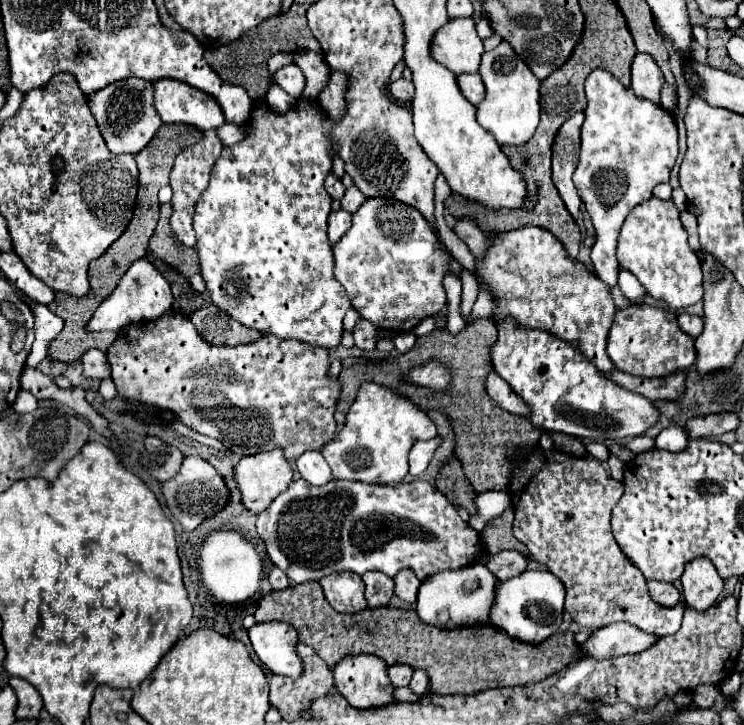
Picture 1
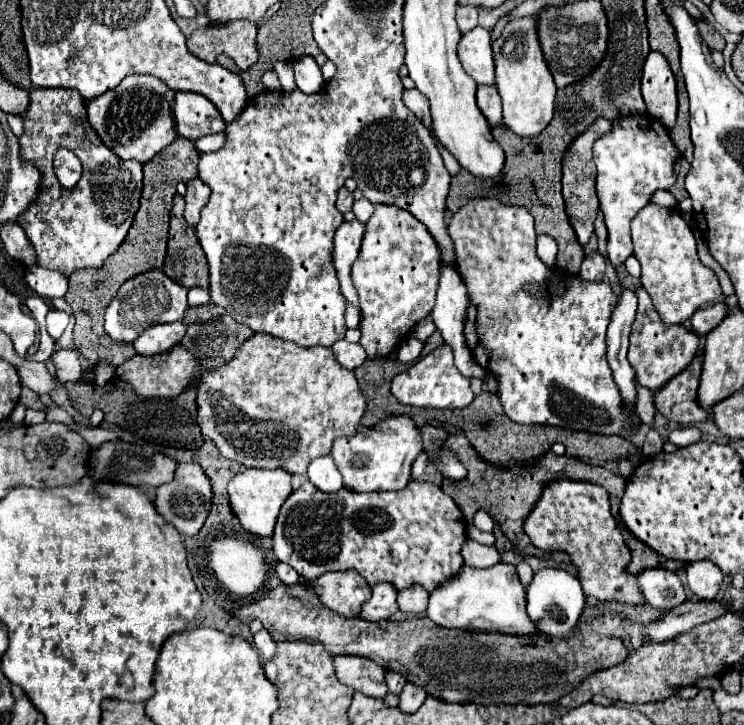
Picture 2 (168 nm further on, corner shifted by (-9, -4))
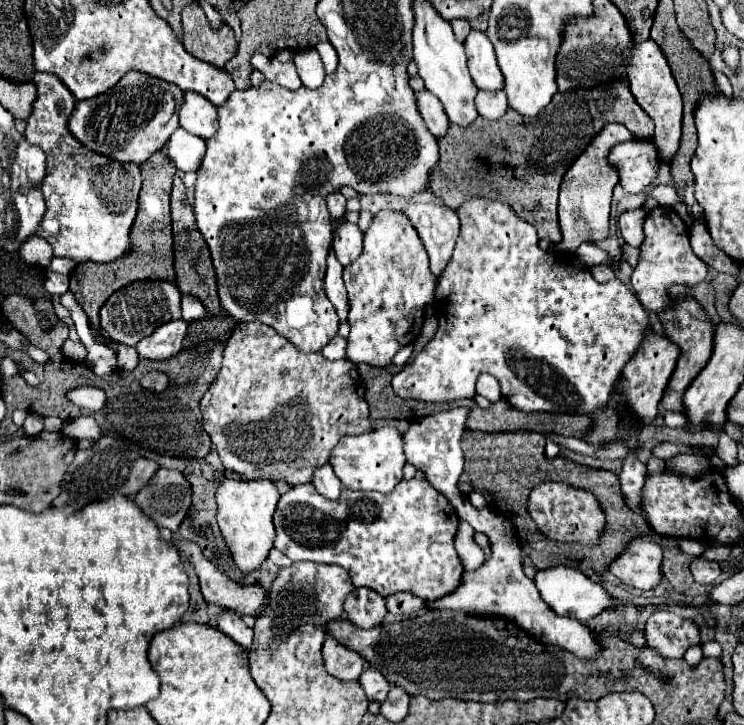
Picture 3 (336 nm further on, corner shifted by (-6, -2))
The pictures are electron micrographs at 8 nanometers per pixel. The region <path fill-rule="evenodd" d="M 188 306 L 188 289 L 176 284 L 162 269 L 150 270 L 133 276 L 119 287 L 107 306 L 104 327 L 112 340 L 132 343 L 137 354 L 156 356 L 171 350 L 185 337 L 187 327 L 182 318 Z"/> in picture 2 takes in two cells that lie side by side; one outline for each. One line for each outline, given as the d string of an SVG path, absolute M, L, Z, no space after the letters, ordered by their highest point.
M162 269L150 270L133 276L119 287L117 295L107 306L104 327L112 340L133 343L151 325L182 321L188 306L188 289L176 284Z
M183 321L154 324L141 332L132 344L137 354L156 356L171 350L176 344L181 343L186 331L187 327Z

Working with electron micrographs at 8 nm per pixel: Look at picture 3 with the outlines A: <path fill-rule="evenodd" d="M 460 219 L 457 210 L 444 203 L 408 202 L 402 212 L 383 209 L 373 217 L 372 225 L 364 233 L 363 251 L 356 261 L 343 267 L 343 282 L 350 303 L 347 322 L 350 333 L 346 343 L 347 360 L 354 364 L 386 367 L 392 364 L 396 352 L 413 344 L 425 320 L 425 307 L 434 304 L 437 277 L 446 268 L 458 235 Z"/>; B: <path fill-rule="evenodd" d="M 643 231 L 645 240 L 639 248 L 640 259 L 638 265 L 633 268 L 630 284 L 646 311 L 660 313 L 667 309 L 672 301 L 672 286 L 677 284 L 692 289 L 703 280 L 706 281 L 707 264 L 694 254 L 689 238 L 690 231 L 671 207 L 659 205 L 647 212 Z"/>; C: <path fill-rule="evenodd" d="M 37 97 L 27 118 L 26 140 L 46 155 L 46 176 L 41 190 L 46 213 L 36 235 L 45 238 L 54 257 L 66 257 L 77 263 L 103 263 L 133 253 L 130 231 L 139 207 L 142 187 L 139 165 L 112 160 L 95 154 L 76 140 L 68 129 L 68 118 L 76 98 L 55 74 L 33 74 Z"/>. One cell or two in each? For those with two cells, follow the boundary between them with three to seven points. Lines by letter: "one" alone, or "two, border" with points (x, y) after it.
A: two, border (401, 212), (408, 218), (423, 245), (428, 256), (429, 269), (437, 276)
B: one
C: one

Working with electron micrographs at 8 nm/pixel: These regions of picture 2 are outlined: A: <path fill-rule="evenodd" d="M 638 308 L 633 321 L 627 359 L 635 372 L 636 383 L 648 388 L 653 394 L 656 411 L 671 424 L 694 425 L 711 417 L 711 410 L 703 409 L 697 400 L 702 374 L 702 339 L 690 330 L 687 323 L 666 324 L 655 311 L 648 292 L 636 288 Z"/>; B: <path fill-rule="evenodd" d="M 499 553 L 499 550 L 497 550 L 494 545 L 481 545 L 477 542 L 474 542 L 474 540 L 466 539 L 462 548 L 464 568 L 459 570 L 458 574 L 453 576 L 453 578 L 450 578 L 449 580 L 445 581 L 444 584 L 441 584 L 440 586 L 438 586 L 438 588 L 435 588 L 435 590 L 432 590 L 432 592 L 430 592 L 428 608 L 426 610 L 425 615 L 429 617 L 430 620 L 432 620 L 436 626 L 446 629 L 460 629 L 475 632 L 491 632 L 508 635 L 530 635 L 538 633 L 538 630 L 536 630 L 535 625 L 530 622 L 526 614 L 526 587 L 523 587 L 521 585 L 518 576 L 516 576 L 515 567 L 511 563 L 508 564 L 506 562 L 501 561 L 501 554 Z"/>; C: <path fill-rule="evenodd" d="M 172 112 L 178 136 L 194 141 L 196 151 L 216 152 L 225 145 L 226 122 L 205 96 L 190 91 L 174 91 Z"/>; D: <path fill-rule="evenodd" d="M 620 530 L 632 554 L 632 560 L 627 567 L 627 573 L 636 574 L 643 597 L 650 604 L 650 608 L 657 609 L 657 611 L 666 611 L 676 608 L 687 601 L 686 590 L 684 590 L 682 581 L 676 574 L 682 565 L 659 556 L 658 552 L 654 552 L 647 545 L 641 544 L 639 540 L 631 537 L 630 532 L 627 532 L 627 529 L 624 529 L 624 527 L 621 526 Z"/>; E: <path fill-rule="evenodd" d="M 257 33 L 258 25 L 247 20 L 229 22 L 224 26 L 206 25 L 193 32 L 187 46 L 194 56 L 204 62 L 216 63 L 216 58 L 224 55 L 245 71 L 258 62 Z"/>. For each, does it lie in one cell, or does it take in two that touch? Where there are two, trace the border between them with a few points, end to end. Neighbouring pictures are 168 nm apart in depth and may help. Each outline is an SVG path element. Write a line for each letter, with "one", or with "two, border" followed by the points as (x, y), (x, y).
A: two, border (701, 347), (681, 371), (654, 393)
B: two, border (502, 561), (486, 568), (464, 565)
C: two, border (223, 132), (208, 133), (199, 136), (194, 141)
D: two, border (675, 573), (666, 568), (650, 567), (644, 568), (636, 575)
E: one

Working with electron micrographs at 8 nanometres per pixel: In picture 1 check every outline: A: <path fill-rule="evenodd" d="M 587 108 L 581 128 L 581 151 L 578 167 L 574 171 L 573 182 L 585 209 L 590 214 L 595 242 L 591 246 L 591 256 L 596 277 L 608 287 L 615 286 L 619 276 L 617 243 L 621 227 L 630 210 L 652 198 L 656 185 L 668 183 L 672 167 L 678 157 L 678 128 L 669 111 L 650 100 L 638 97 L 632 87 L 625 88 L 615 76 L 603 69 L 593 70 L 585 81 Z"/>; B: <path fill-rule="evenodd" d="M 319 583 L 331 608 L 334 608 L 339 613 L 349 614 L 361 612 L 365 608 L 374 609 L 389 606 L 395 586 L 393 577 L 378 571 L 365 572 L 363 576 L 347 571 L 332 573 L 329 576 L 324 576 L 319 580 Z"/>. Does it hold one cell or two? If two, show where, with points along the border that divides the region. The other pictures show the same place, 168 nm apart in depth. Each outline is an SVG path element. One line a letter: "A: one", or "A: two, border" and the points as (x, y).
A: one
B: two, border (361, 576), (364, 592), (367, 607)

